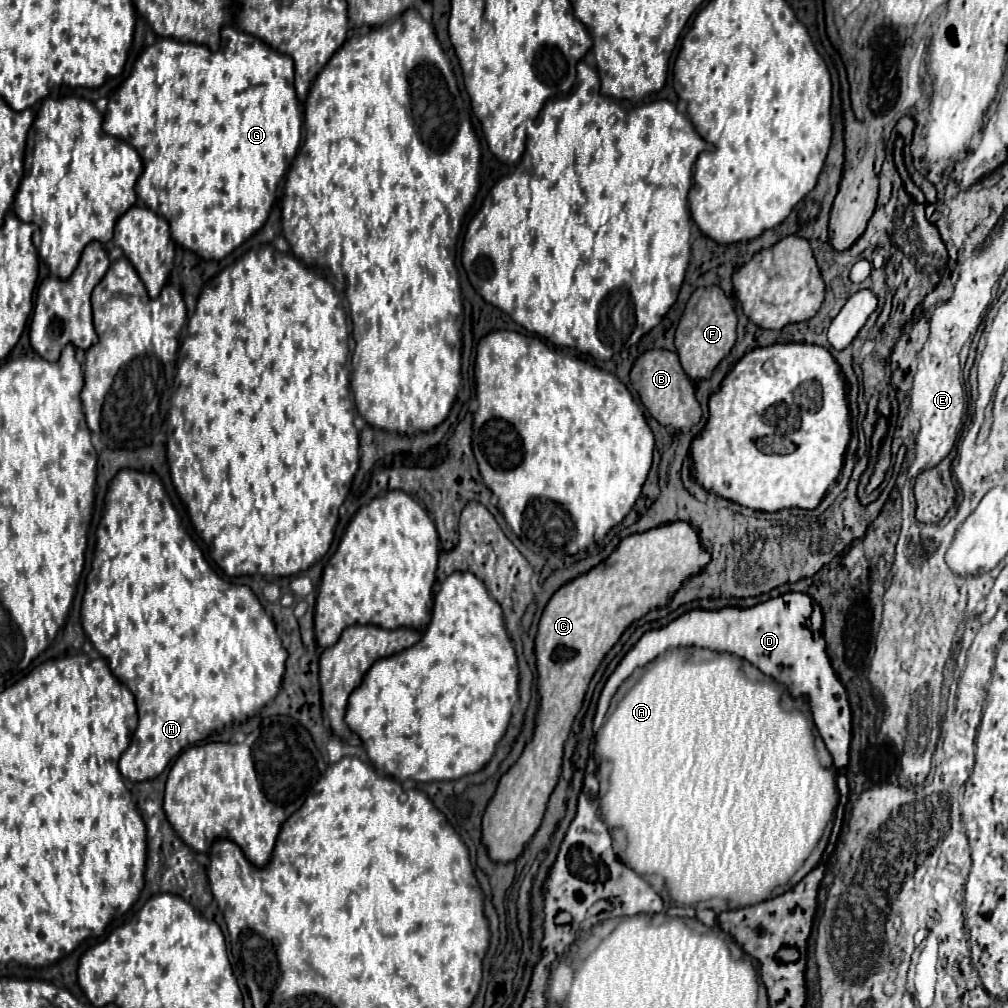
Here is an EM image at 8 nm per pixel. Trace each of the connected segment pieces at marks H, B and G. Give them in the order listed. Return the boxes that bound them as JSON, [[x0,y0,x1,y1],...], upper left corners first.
[[82,468,288,782],[630,348,702,430],[102,26,302,260]]

